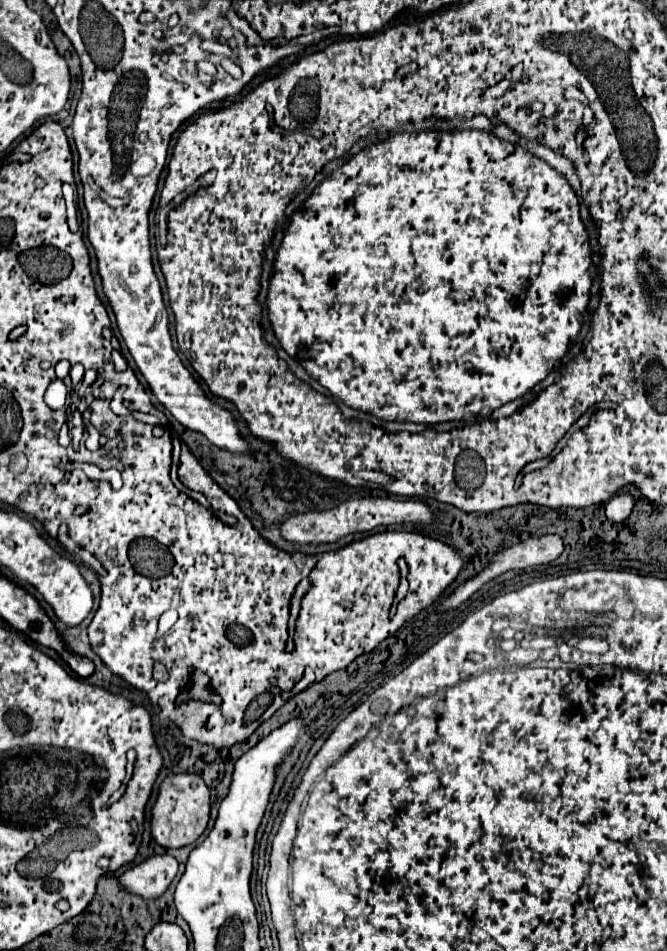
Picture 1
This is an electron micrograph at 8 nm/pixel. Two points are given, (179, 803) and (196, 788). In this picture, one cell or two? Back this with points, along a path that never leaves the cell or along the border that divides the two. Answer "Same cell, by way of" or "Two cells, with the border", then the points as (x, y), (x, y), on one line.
Same cell, by way of (190, 795)

